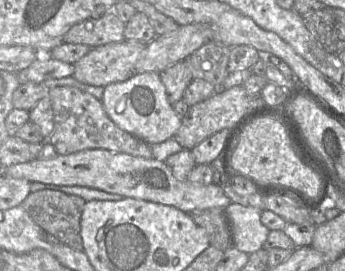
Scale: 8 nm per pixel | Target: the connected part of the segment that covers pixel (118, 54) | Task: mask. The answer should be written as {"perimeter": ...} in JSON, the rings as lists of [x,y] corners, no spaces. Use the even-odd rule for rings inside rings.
{"perimeter":[[[124,40],[95,48],[74,64],[73,78],[82,84],[105,87],[123,82],[134,74],[134,68],[146,45]]]}

